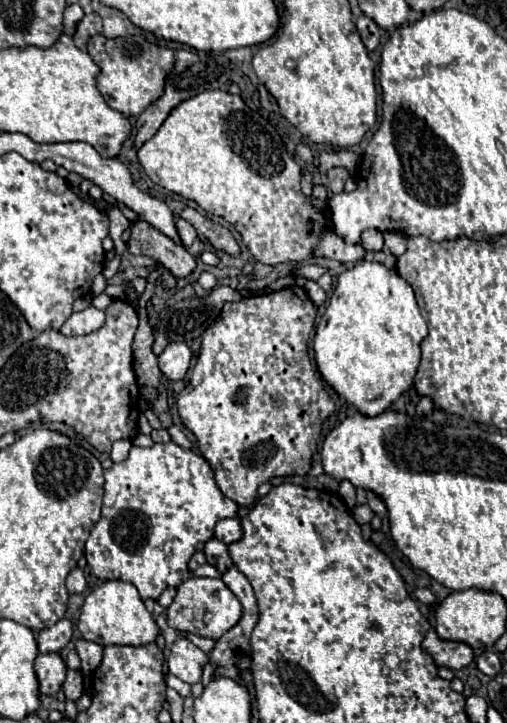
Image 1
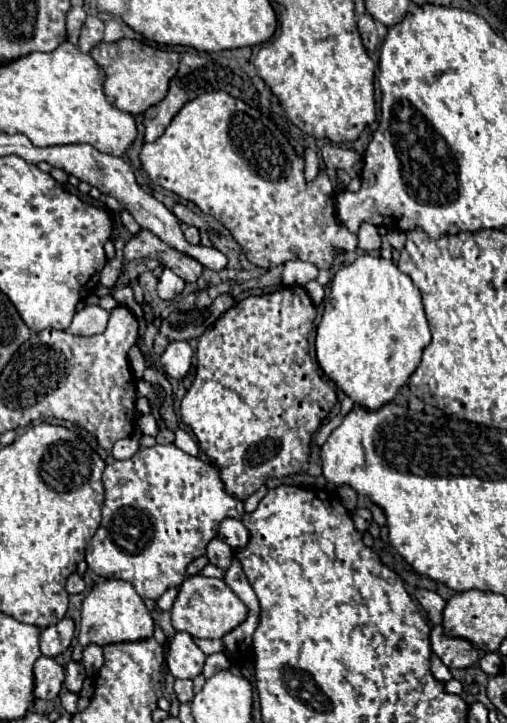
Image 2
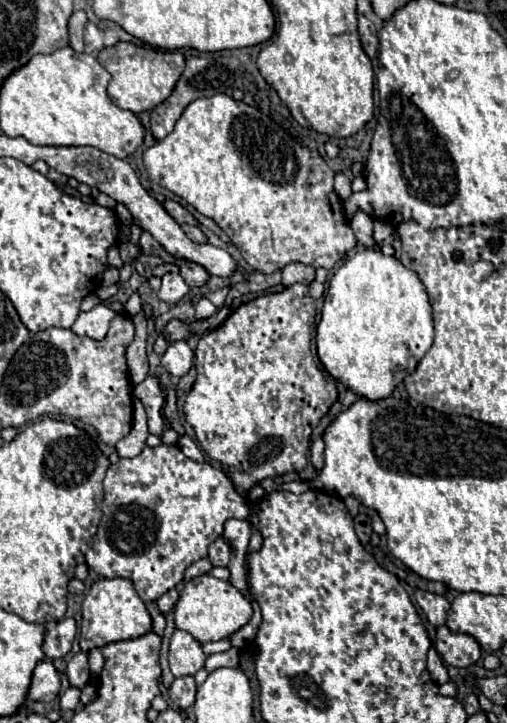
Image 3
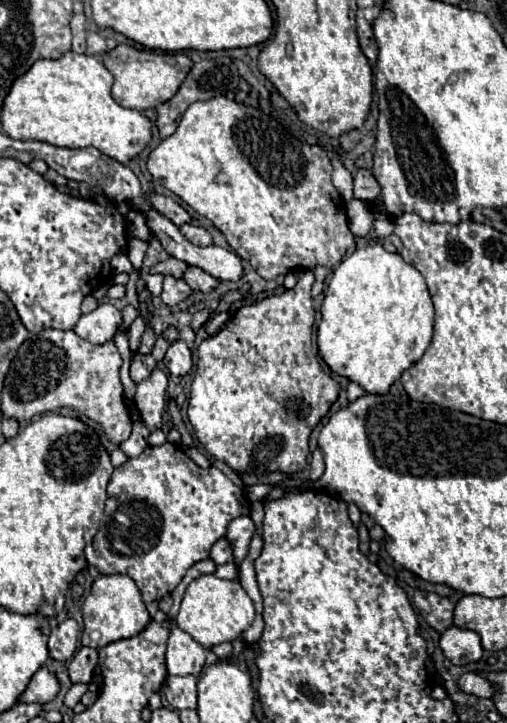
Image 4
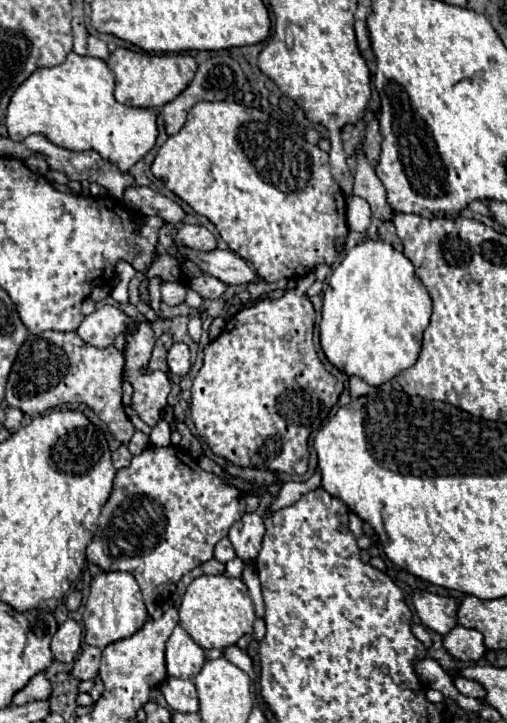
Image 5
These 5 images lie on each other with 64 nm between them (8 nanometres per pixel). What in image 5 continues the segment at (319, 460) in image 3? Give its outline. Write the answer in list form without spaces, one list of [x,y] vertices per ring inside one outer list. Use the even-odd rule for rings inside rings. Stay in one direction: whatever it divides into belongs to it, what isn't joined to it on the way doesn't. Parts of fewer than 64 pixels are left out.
[[[316,468],[314,474],[312,474],[312,478],[306,480],[306,482],[286,482],[286,484],[280,488],[274,504],[268,506],[268,510],[280,510],[280,508],[284,508],[284,506],[290,506],[290,504],[294,504],[300,496],[304,496],[306,492],[310,492],[310,490],[314,490],[314,488],[318,488],[318,486],[320,486],[320,468]]]

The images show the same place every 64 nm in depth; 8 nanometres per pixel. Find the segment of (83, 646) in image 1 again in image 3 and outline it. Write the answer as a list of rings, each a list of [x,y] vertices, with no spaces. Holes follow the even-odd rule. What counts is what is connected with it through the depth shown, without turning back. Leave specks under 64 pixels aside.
[[[92,648],[88,652],[88,664],[90,664],[90,672],[92,674],[100,674],[100,670],[104,666],[104,658],[102,658],[102,652],[98,648]]]

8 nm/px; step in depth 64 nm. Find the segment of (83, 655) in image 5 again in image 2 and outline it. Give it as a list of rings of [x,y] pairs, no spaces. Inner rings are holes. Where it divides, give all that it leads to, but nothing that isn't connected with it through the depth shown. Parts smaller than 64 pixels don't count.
[[[68,662],[68,666],[66,666],[66,682],[64,682],[68,692],[78,694],[80,688],[82,688],[84,676],[86,676],[86,672],[84,672],[84,666],[80,662]]]

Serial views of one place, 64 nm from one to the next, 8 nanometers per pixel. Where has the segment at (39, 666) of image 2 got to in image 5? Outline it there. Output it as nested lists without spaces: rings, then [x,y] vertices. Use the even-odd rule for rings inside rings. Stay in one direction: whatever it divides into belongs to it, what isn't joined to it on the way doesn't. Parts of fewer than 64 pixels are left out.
[[[38,672],[12,700],[12,704],[20,706],[26,702],[34,702],[34,700],[48,700],[52,694],[52,682],[46,678],[44,672]]]

